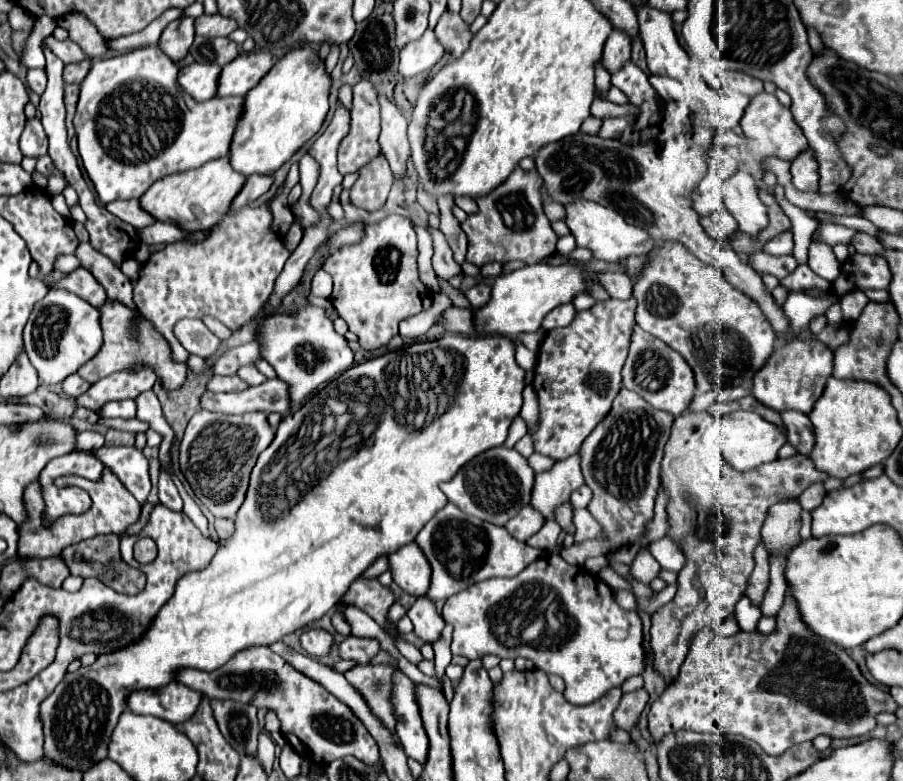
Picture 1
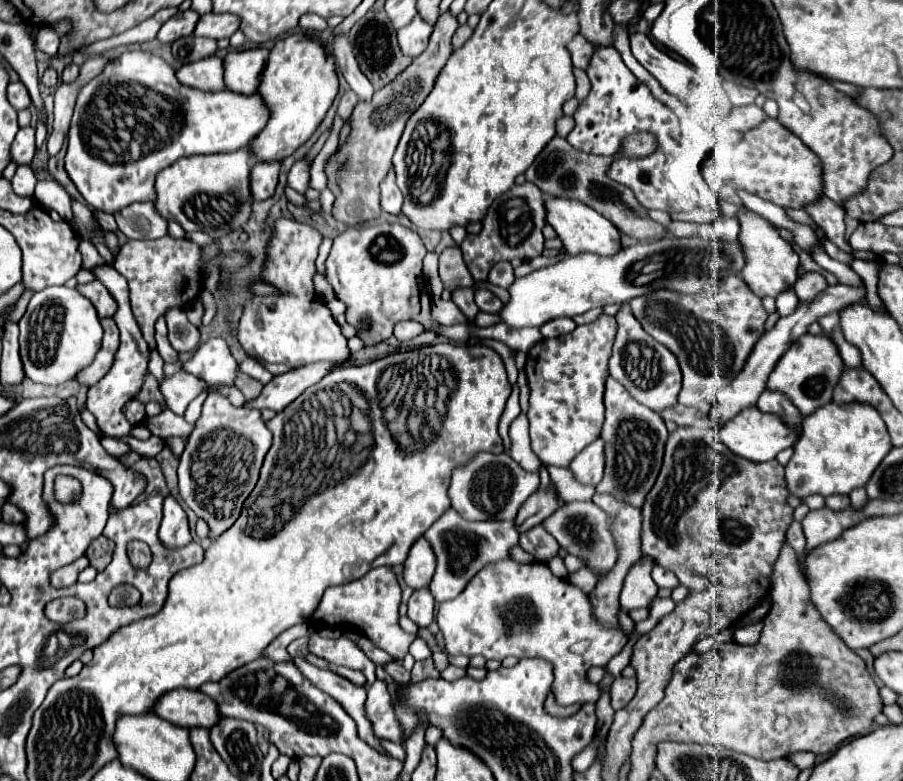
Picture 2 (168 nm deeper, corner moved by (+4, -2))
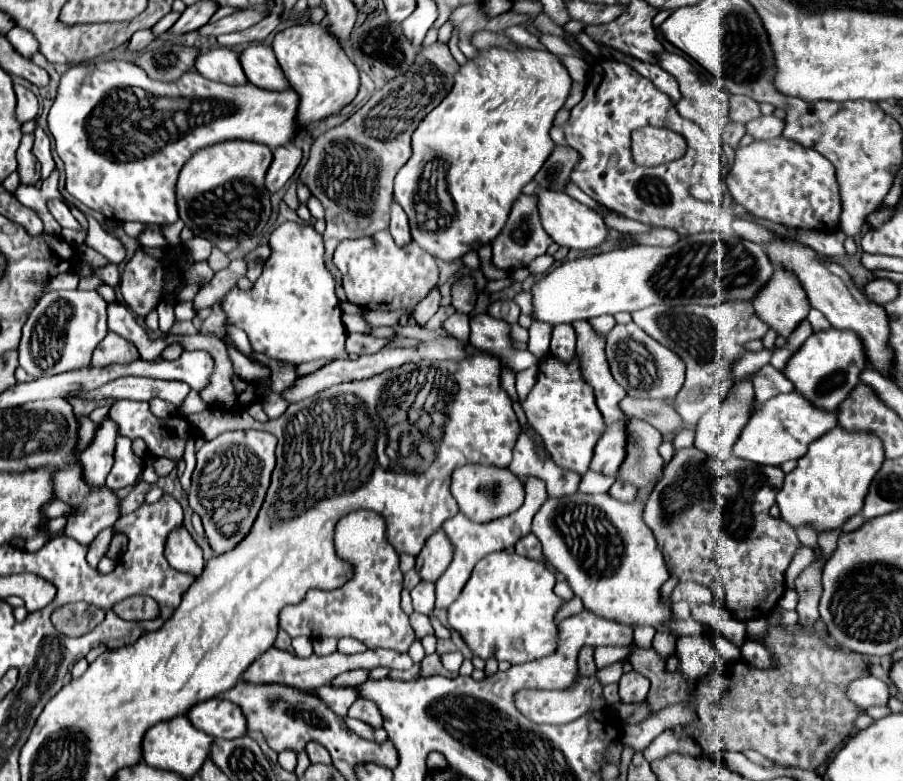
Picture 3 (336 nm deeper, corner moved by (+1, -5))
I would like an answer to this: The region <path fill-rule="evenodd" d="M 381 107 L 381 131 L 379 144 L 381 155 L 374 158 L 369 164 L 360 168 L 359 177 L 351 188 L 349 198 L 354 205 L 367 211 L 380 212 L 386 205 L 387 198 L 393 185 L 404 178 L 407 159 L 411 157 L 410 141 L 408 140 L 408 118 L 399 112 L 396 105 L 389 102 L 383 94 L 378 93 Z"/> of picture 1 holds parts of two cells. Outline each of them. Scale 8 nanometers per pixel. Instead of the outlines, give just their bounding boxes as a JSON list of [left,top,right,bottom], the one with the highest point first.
[[378,93,411,183],[349,156,396,212]]

